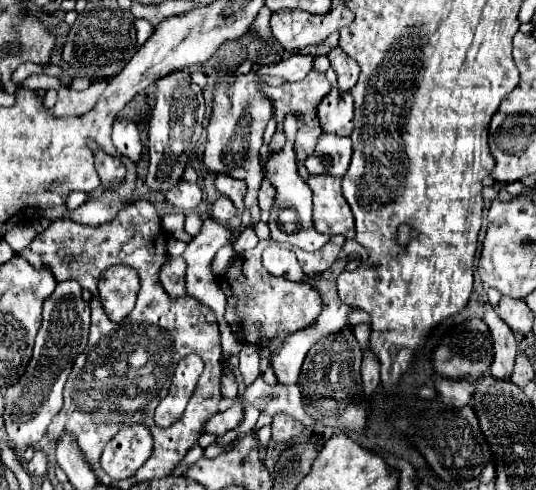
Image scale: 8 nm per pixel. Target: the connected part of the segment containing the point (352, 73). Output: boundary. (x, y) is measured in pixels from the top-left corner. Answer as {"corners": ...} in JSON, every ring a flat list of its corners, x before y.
{"corners":[[335,47,333,51,329,51,329,61,331,61,331,69,337,73,339,79,339,87,343,91,349,91,359,77,359,67,357,63,353,63,353,59,349,59,339,47]]}

